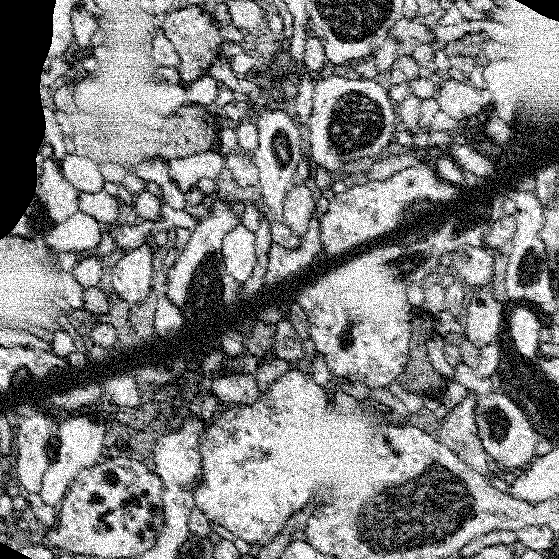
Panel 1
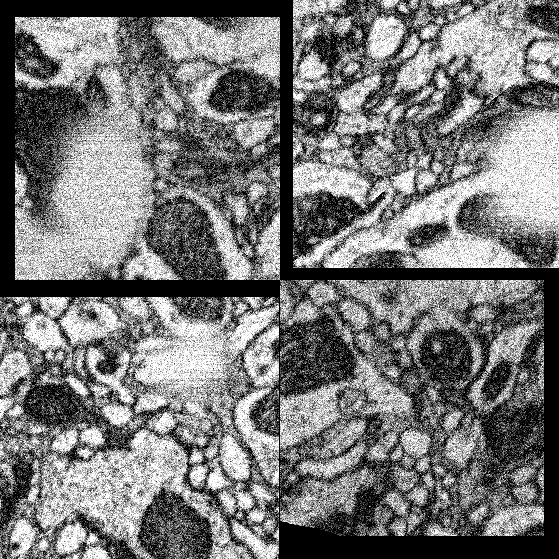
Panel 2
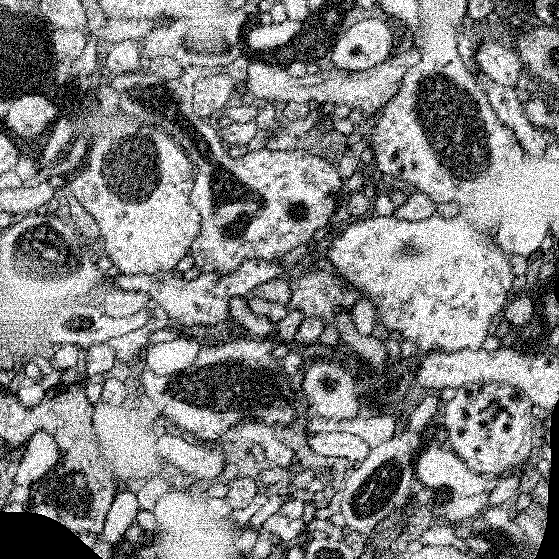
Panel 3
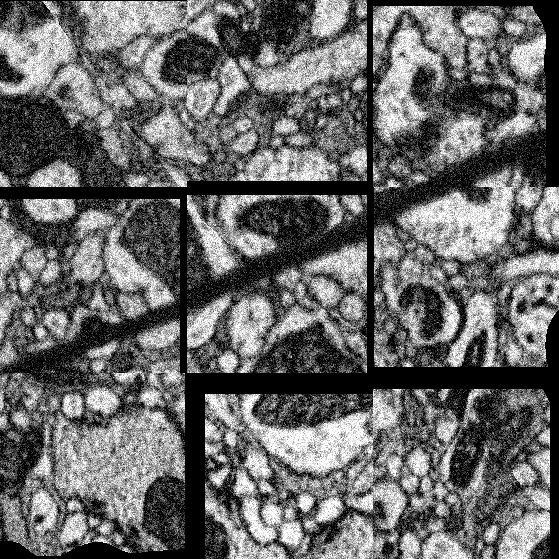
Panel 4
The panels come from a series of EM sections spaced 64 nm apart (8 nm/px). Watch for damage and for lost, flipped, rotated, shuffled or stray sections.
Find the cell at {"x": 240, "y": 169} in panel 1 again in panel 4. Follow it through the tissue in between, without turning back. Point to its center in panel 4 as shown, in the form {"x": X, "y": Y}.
{"x": 170, "y": 377}

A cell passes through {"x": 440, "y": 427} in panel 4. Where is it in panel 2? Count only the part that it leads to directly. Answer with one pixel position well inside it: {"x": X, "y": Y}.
{"x": 450, "y": 421}

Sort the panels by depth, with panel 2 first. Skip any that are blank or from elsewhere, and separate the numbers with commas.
2, 4, 3, 1

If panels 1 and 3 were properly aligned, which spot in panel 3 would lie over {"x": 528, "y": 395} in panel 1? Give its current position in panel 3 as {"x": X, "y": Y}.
{"x": 324, "y": 28}

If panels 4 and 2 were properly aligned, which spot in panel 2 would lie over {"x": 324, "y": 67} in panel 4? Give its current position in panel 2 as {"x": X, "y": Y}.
{"x": 372, "y": 89}

